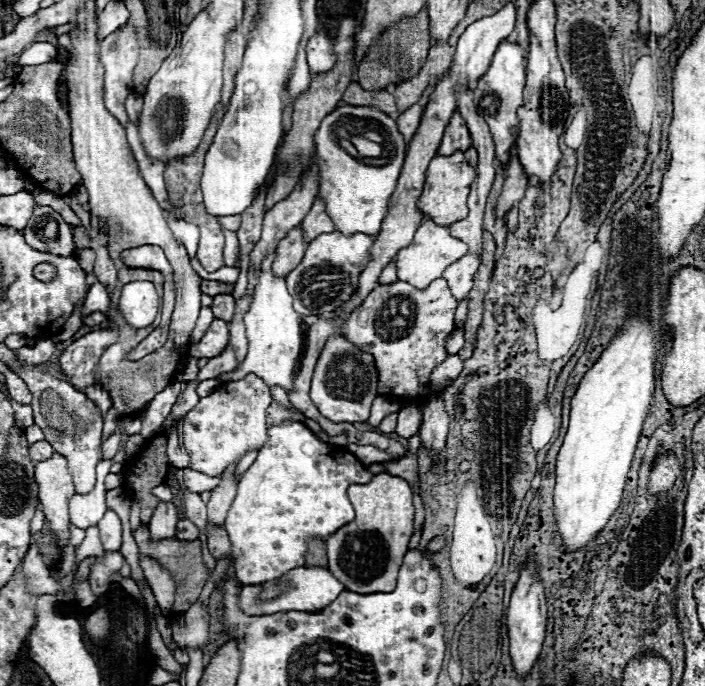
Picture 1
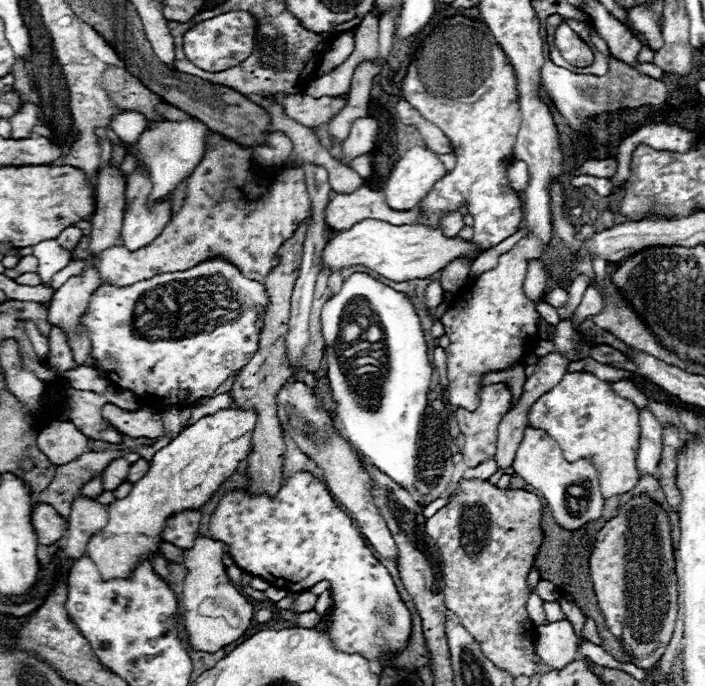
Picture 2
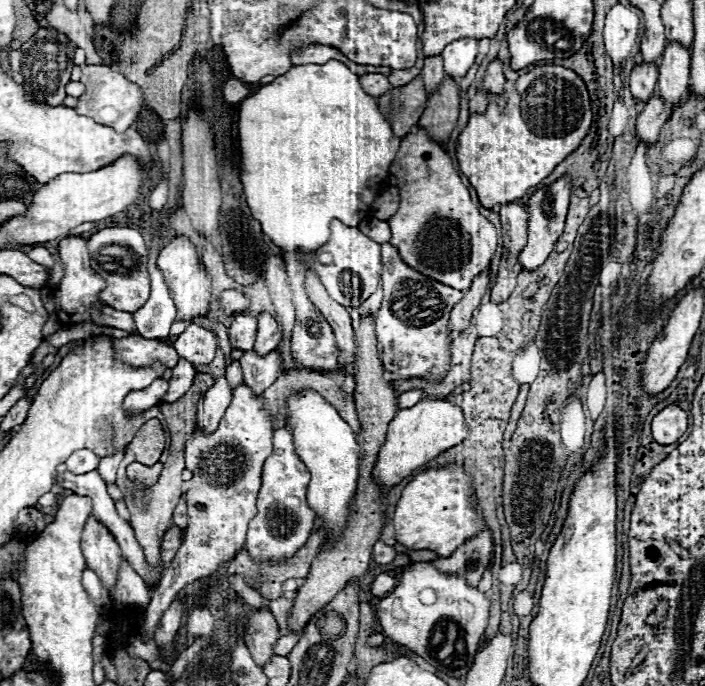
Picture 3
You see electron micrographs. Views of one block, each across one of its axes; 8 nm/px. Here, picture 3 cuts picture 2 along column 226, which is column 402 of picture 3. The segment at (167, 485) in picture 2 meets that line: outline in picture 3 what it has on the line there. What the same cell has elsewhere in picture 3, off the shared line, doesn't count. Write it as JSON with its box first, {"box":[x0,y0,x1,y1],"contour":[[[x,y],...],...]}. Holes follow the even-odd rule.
{"box":[374,396,468,490],"contour":[[[424,396],[416,406],[398,410],[394,420],[390,422],[386,442],[380,450],[376,466],[374,466],[374,478],[382,488],[390,490],[412,470],[428,464],[440,452],[444,452],[456,444],[462,444],[466,438],[468,438],[468,426],[466,426],[462,408],[456,406],[454,402],[450,402],[448,398]]]}

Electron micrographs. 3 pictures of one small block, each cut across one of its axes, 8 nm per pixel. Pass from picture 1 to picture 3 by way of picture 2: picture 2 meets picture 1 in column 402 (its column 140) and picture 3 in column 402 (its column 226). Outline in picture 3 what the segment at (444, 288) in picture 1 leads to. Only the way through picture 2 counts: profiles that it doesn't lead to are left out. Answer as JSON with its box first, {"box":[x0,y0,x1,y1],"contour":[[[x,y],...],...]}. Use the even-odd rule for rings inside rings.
{"box":[376,244,464,380],"contour":[[[382,244],[382,286],[384,300],[376,316],[378,352],[384,368],[398,378],[430,376],[438,380],[448,370],[448,316],[464,298],[464,292],[448,288],[412,268],[408,268],[392,244]]]}

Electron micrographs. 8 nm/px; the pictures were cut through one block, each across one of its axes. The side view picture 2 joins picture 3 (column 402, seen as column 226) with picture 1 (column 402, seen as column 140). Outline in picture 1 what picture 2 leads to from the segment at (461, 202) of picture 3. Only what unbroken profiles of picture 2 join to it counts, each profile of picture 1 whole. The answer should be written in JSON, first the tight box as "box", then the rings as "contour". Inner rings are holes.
{"box":[396,220,468,288],"contour":[[[424,220],[420,228],[414,234],[412,244],[408,248],[402,248],[396,254],[396,266],[398,266],[398,280],[404,280],[416,288],[426,288],[436,278],[442,278],[442,272],[448,268],[448,264],[460,260],[468,252],[468,246],[454,238],[448,230],[448,226],[438,226],[432,220]]]}

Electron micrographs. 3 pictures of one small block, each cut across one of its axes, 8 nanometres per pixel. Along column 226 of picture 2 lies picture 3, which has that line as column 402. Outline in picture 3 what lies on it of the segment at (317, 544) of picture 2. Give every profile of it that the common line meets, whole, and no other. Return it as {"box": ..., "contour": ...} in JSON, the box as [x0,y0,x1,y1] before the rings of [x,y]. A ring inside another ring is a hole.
{"box":[392,464,484,556],"contour":[[[446,464],[446,466],[430,466],[424,472],[416,474],[406,488],[402,490],[402,496],[396,504],[396,512],[392,518],[394,524],[394,540],[398,544],[404,544],[406,550],[432,550],[438,556],[452,556],[452,552],[462,546],[466,540],[474,538],[484,526],[484,514],[480,504],[476,502],[476,490],[470,472],[466,472],[464,466],[460,464]]]}

